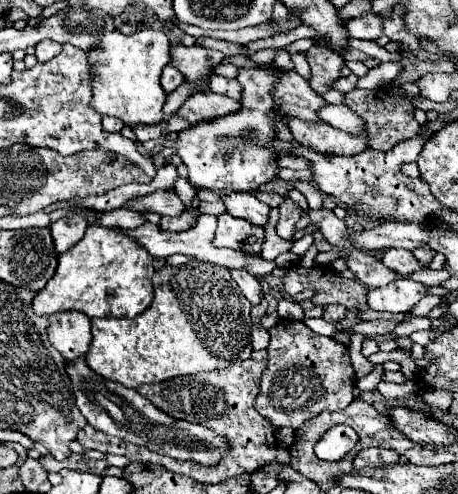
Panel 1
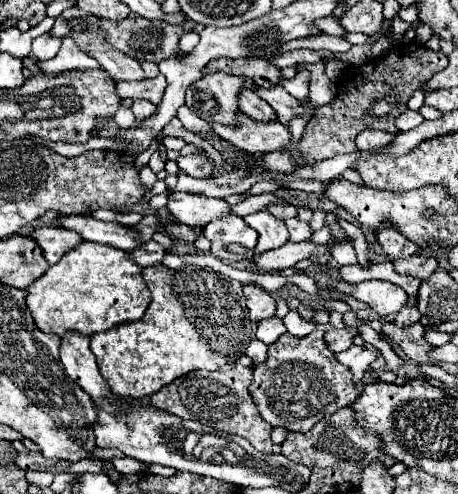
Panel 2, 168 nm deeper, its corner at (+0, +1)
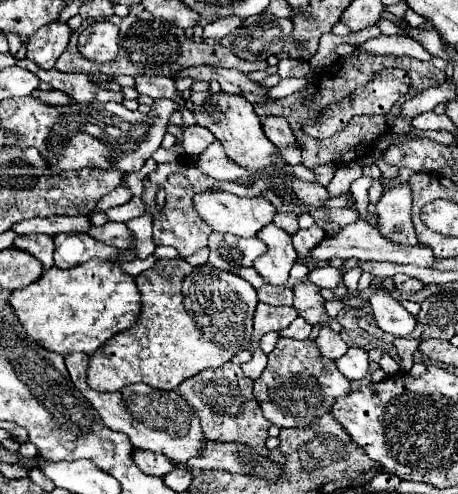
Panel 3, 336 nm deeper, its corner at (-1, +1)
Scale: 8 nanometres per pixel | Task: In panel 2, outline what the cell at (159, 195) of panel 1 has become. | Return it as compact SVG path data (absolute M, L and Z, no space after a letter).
M172 193L168 201L168 211L190 227L206 227L218 217L232 215L232 205L224 199L214 199L194 193Z

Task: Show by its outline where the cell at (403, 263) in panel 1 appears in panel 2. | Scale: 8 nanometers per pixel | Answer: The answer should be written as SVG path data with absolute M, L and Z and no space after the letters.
M384 221L382 229L378 229L378 233L376 233L376 239L392 261L410 257L418 251L418 247L408 237L404 237L398 229L394 229L394 225L390 225L390 221Z

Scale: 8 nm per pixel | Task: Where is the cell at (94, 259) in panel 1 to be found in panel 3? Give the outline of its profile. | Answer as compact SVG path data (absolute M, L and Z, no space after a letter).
M91 259L71 269L47 269L39 281L11 295L11 307L27 335L47 351L61 355L81 351L91 355L109 337L137 323L141 313L141 293L135 277L127 275L119 263Z

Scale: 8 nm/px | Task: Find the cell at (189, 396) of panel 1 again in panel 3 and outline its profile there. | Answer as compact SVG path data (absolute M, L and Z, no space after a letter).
M227 363L217 369L203 369L201 373L185 379L177 391L195 409L207 439L239 441L253 447L259 455L269 455L265 439L269 437L267 429L271 423L263 417L261 407L253 397L253 381L241 371L239 365Z

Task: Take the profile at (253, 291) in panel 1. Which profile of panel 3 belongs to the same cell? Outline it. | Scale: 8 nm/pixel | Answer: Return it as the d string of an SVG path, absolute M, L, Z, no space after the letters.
M257 303L255 317L253 317L255 329L253 329L253 337L251 339L257 343L265 333L285 329L295 317L297 317L295 307L275 307L275 305Z

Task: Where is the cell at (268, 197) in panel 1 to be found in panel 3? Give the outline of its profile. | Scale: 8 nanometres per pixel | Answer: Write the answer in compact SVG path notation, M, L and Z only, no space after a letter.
M277 213L275 217L273 217L273 223L277 225L277 227L283 227L289 235L293 235L299 227L297 227L297 215L295 213Z

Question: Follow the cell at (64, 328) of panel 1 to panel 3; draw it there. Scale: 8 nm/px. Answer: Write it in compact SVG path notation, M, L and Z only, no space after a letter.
M71 353L65 357L65 365L69 369L73 385L87 397L87 401L91 401L91 405L99 413L101 421L109 429L125 433L131 439L133 447L163 453L175 463L185 463L187 459L191 459L199 453L205 435L199 429L199 419L195 417L195 413L191 413L191 407L179 397L177 391L159 391L159 389L147 387L145 383L135 383L135 385L129 385L129 401L127 401L123 391L121 391L121 395L99 393L87 385L89 355Z

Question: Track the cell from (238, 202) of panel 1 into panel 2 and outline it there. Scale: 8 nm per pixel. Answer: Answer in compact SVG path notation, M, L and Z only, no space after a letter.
M260 211L254 215L246 215L244 217L246 225L252 227L254 231L258 231L258 245L256 245L256 255L282 247L284 243L288 243L288 229L284 225L284 221L278 221L274 215L270 215L268 211Z

